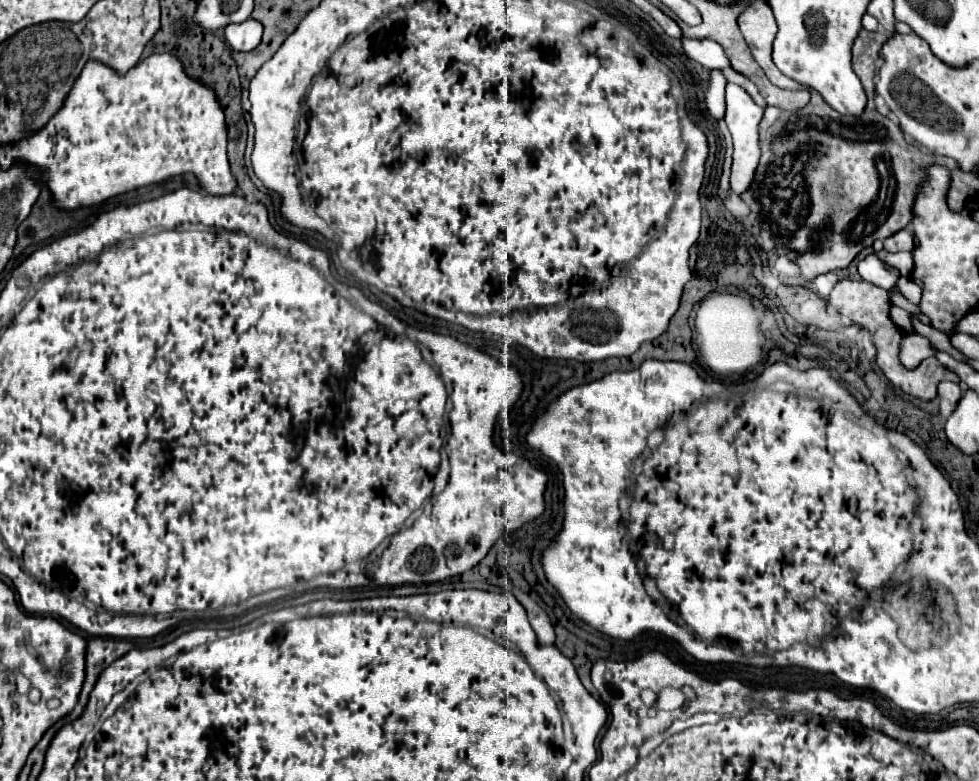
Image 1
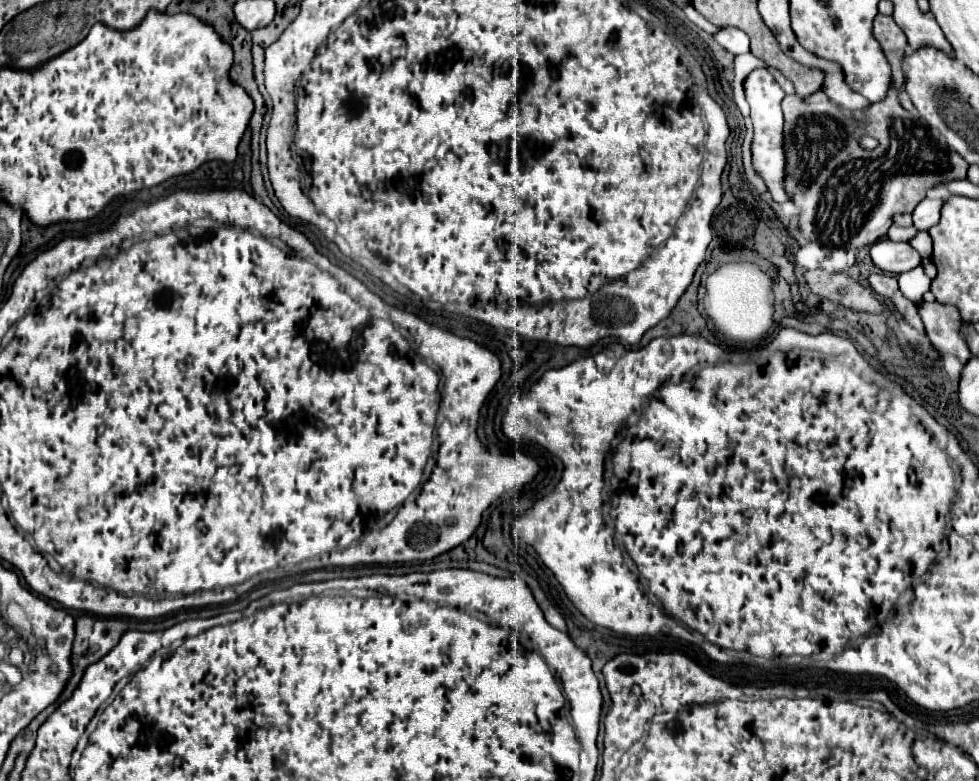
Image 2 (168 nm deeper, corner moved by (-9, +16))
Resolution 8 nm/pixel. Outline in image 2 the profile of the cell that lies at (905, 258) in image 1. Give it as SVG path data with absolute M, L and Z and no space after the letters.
M918 232L918 236L912 238L910 244L920 252L922 258L930 258L932 256L932 239L928 236L928 232Z

